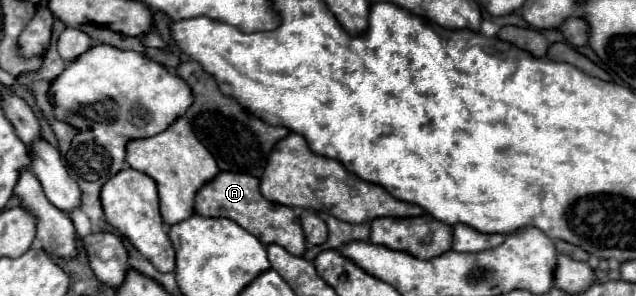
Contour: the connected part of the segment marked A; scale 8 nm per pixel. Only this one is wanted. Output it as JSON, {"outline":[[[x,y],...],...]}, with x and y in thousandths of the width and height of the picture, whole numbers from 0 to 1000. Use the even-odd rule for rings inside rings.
{"outline":[[[346,578],[333,611],[327,611],[311,652],[305,679],[305,713],[321,733],[355,733],[371,747],[377,767],[384,767],[390,787],[396,787],[403,807],[409,807],[415,828],[434,821],[447,834],[459,861],[475,861],[481,841],[481,801],[475,780],[475,760],[459,713],[459,699],[428,686],[412,666],[409,652],[409,611],[387,584],[362,584]]]}

